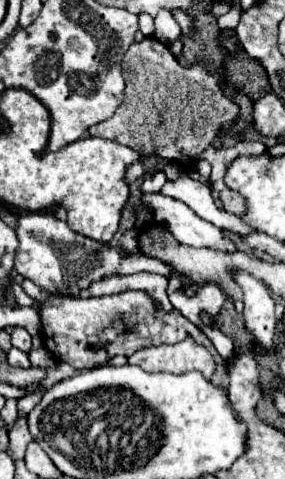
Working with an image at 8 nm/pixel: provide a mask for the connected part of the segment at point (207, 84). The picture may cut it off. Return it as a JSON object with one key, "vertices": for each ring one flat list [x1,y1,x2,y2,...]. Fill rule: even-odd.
{"vertices":[[145,37,139,43,135,41,121,63,125,79,123,103,111,119,91,127,89,135,121,143,141,155,157,155,175,161,183,167,193,167,201,159,207,161,211,165,211,189,223,203,223,209,242,215,247,205,239,193,225,185,225,169,237,155,261,155,267,147,261,141,241,141,229,149,215,149,213,139,221,129,237,123,241,109,223,93,221,77,205,65,207,61,197,61,191,67,181,67,171,49,155,37]]}

